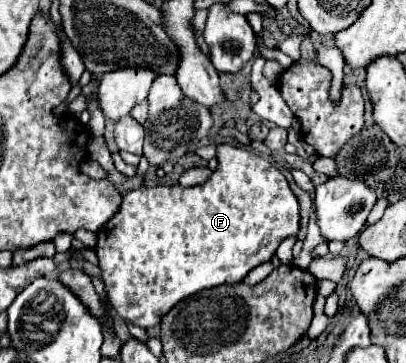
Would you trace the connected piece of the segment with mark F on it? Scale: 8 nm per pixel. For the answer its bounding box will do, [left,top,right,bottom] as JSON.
[95,145,299,329]

